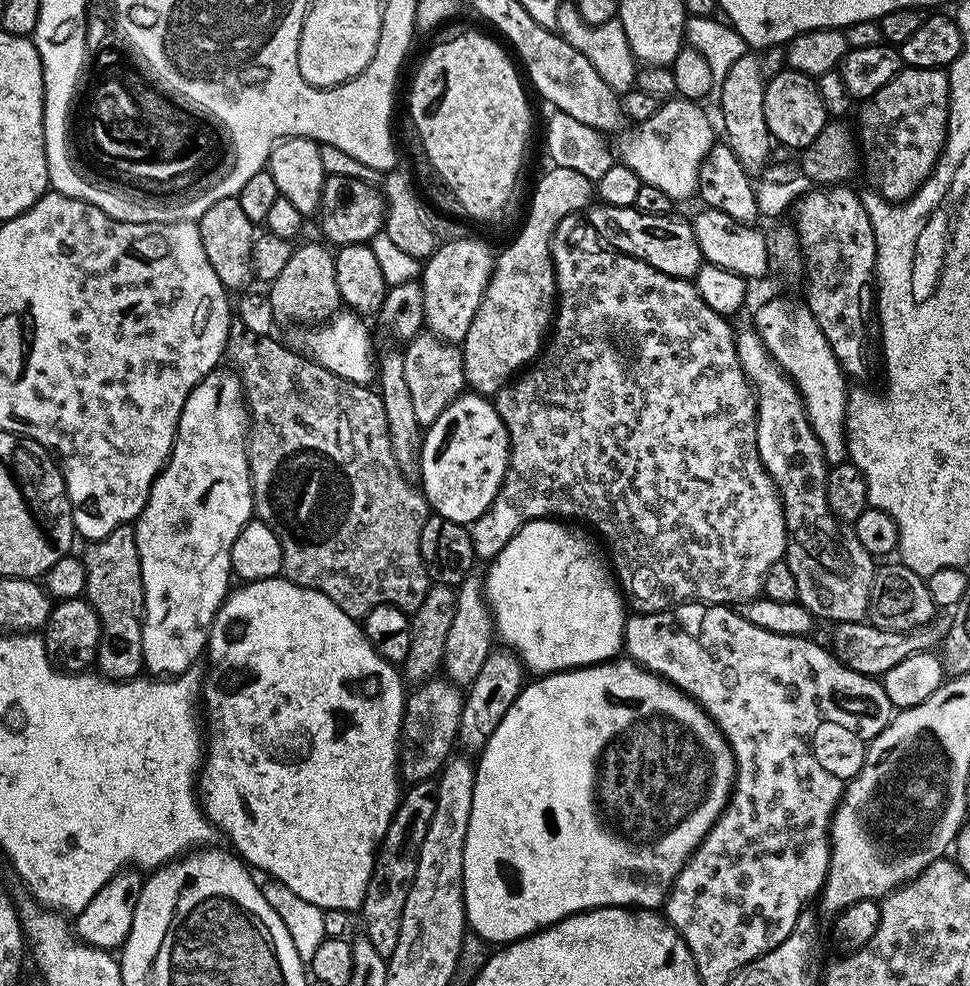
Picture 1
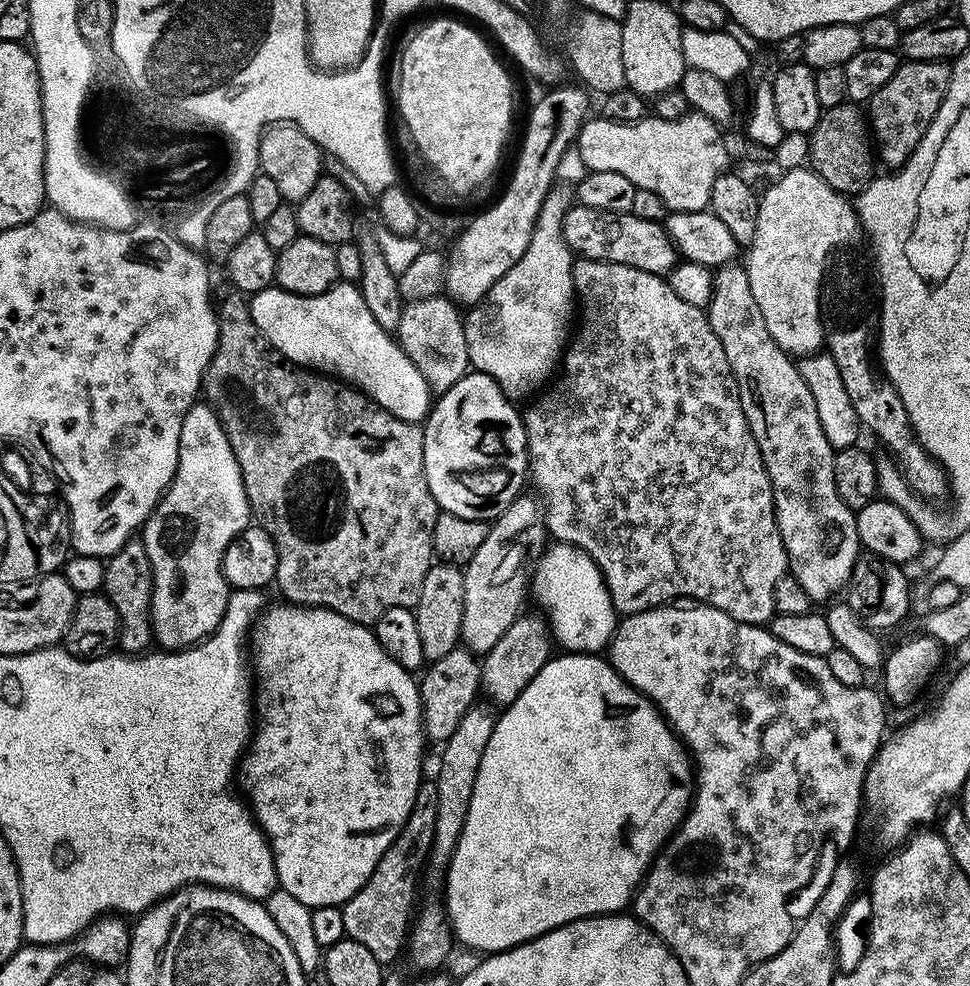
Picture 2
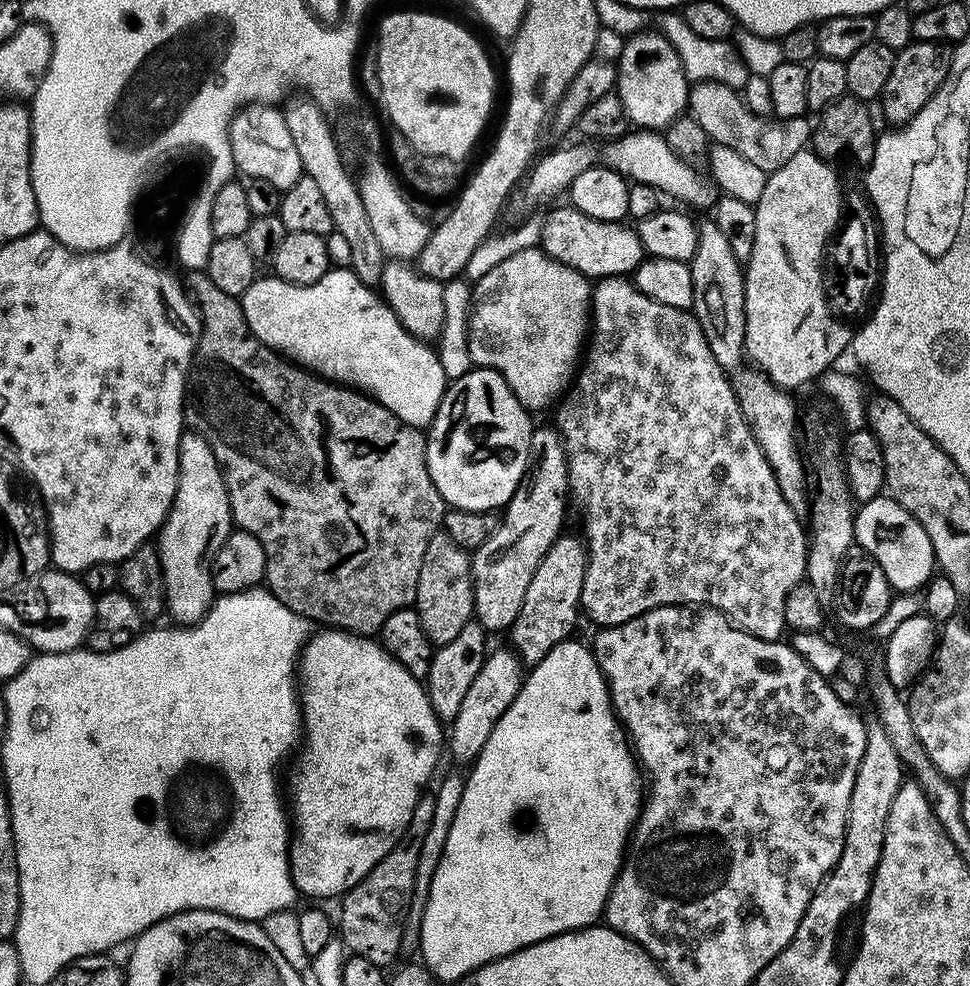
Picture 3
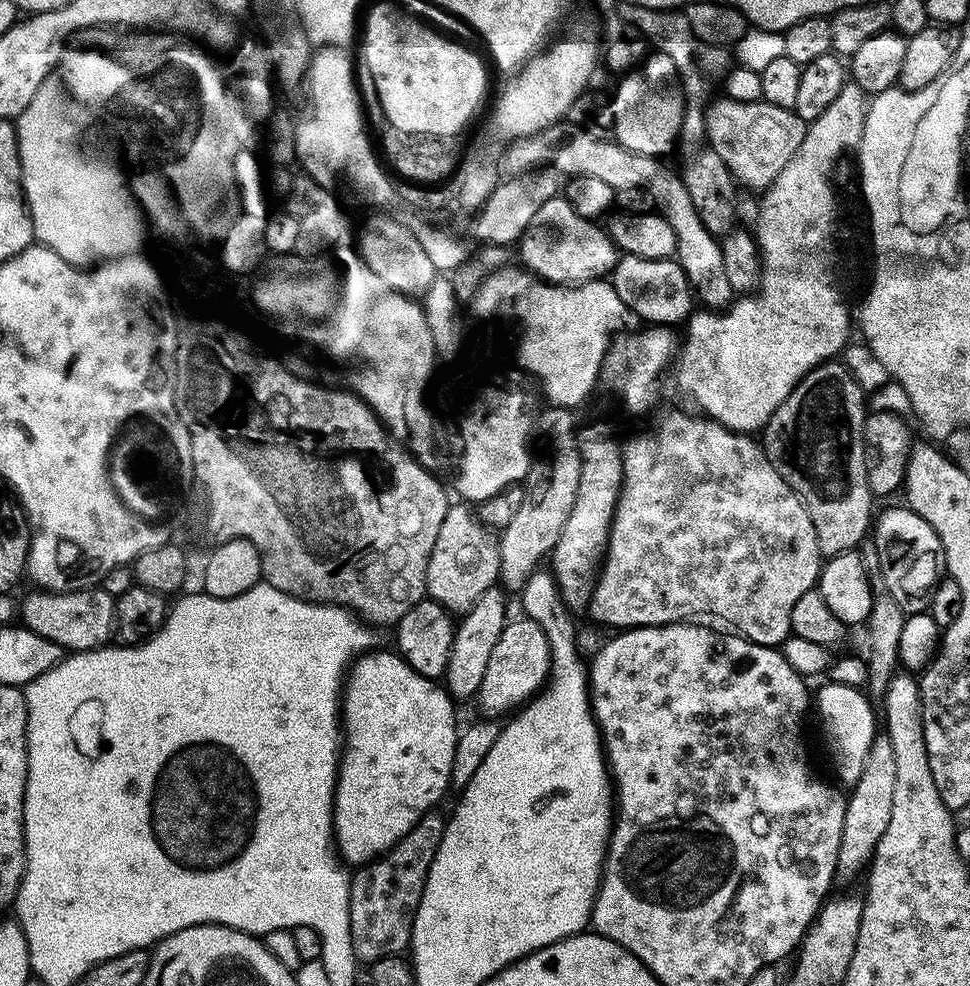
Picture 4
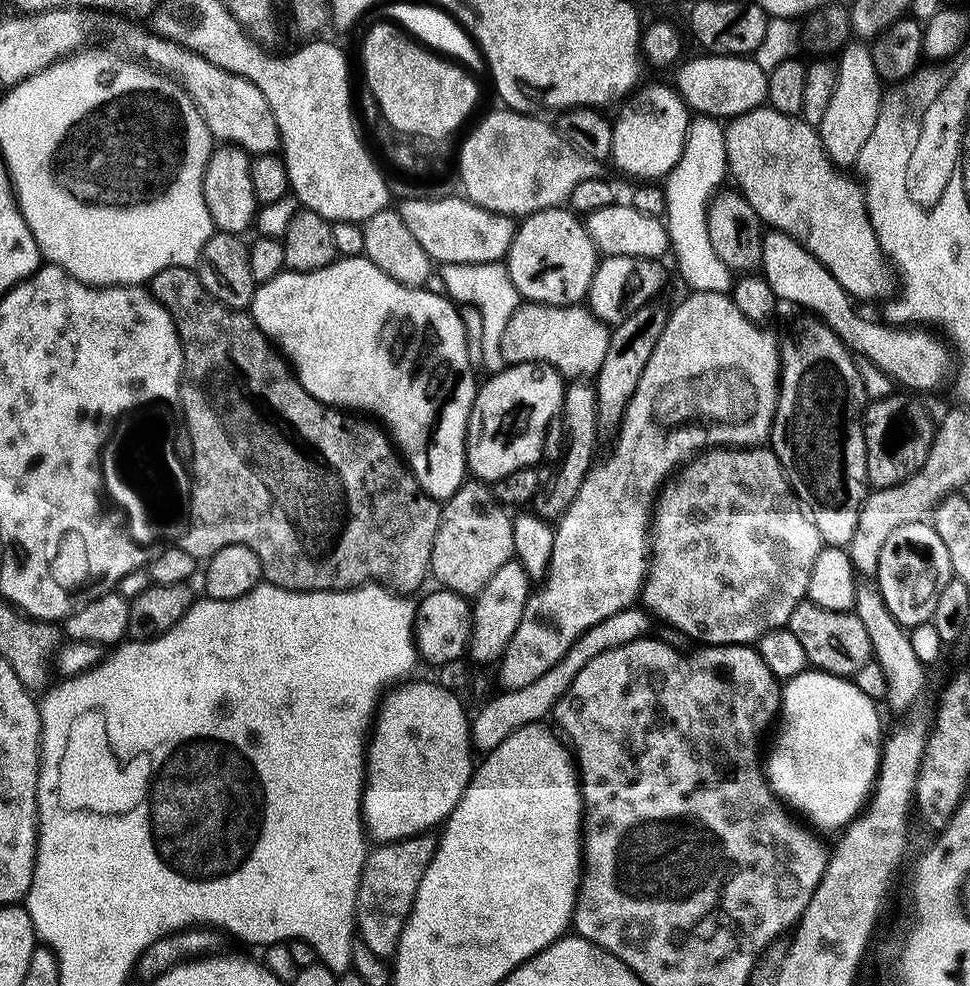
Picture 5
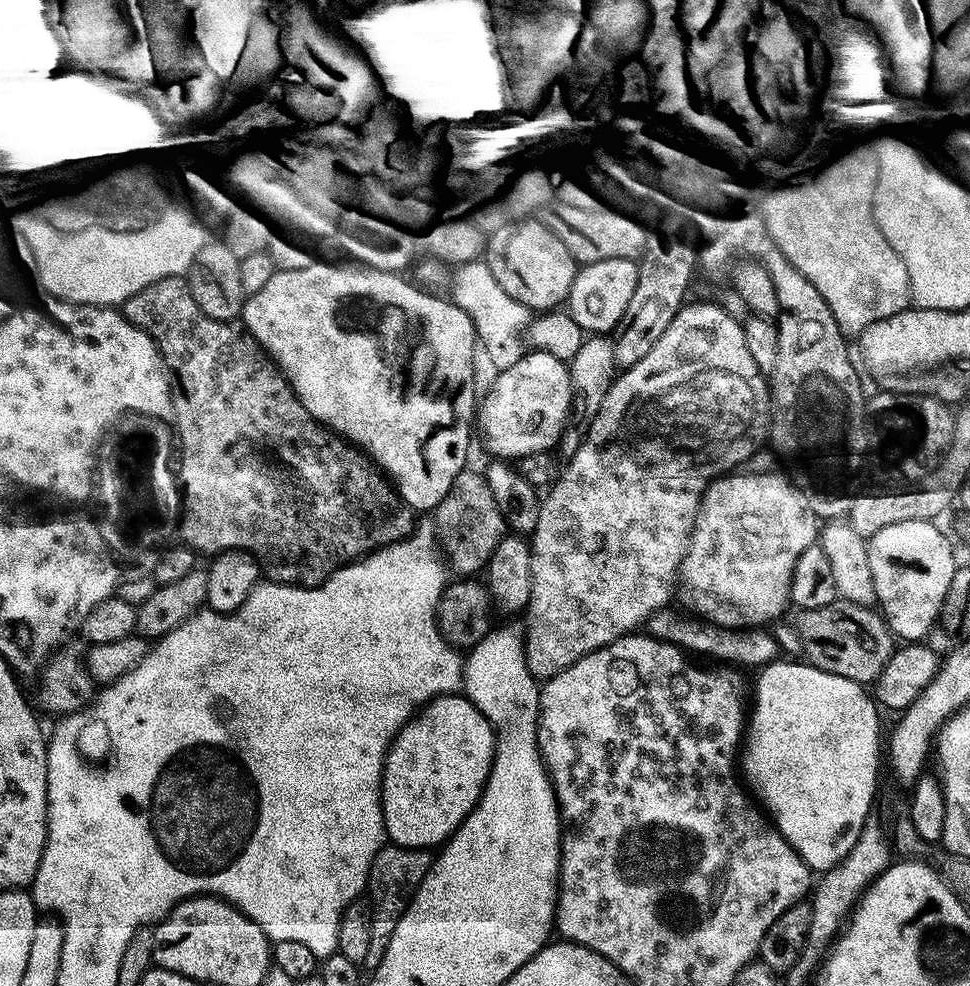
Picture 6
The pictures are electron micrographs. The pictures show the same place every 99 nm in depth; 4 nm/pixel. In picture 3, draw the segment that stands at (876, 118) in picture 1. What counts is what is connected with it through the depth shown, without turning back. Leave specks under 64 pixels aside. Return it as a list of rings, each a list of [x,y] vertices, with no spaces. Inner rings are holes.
[[[921,40],[907,44],[894,58],[894,70],[890,70],[890,78],[886,81],[884,92],[878,97],[878,105],[889,120],[889,125],[903,126],[916,117],[934,98],[934,94],[942,86],[942,82],[950,74],[954,52],[947,44],[931,44]]]

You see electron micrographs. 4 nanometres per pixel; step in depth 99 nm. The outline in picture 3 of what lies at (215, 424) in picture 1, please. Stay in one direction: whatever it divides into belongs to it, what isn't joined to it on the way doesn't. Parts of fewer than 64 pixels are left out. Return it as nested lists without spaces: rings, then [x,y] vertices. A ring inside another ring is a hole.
[[[188,430],[181,435],[178,450],[180,477],[174,502],[170,506],[168,516],[160,527],[154,540],[154,547],[160,554],[160,565],[164,571],[164,598],[167,615],[172,615],[177,625],[191,626],[196,624],[212,607],[214,589],[212,587],[212,559],[226,542],[226,538],[234,530],[230,498],[224,485],[224,473],[212,453],[212,447],[204,441],[203,436],[195,430]]]

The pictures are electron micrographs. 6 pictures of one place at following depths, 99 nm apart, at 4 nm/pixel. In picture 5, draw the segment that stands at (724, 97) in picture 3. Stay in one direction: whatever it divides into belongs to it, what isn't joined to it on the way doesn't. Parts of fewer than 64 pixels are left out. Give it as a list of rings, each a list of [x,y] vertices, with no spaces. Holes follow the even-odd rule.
[[[765,106],[732,117],[727,121],[724,134],[727,171],[731,179],[736,179],[735,187],[744,195],[746,202],[750,202],[761,222],[769,229],[790,234],[805,250],[814,254],[814,258],[818,258],[818,262],[822,262],[822,266],[834,274],[853,301],[884,302],[893,295],[894,272],[874,234],[861,181],[855,175],[848,176],[852,174],[832,163],[822,146],[820,133],[813,125],[807,124],[799,116],[787,116]]]

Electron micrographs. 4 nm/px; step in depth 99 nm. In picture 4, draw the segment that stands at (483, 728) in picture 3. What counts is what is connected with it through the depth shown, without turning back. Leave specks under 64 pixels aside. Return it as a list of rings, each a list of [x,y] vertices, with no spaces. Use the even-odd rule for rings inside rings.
[[[527,618],[509,619],[502,634],[498,634],[498,642],[494,642],[490,662],[486,665],[486,674],[483,675],[480,688],[474,697],[475,703],[480,703],[480,708],[484,711],[481,713],[488,718],[500,718],[503,712],[511,713],[532,700],[541,691],[550,674],[551,658],[548,639],[540,626]]]

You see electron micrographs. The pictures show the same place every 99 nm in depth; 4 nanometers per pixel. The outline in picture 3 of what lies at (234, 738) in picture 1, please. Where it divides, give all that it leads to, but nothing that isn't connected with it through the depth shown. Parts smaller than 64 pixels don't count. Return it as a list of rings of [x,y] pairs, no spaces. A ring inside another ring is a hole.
[[[325,627],[324,632],[309,635],[308,643],[304,645],[298,661],[298,699],[300,702],[300,715],[302,717],[302,747],[299,749],[296,760],[296,773],[286,780],[286,788],[292,791],[292,804],[290,800],[290,824],[294,831],[290,836],[290,867],[292,869],[292,882],[301,897],[317,896],[320,900],[328,900],[331,896],[343,897],[350,891],[406,834],[410,826],[410,818],[414,814],[414,806],[420,801],[428,779],[436,772],[440,764],[440,752],[446,748],[446,732],[441,720],[436,717],[430,706],[425,685],[402,666],[393,656],[384,649],[384,645],[370,636],[358,636],[354,632],[344,632],[341,628]]]

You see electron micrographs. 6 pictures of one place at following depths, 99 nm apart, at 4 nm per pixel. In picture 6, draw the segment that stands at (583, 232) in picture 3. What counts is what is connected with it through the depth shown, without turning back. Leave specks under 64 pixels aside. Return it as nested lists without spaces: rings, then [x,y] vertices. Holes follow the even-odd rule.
[[[525,218],[495,229],[491,235],[486,240],[486,263],[510,298],[533,310],[556,310],[567,301],[578,265],[558,234],[538,218]]]

